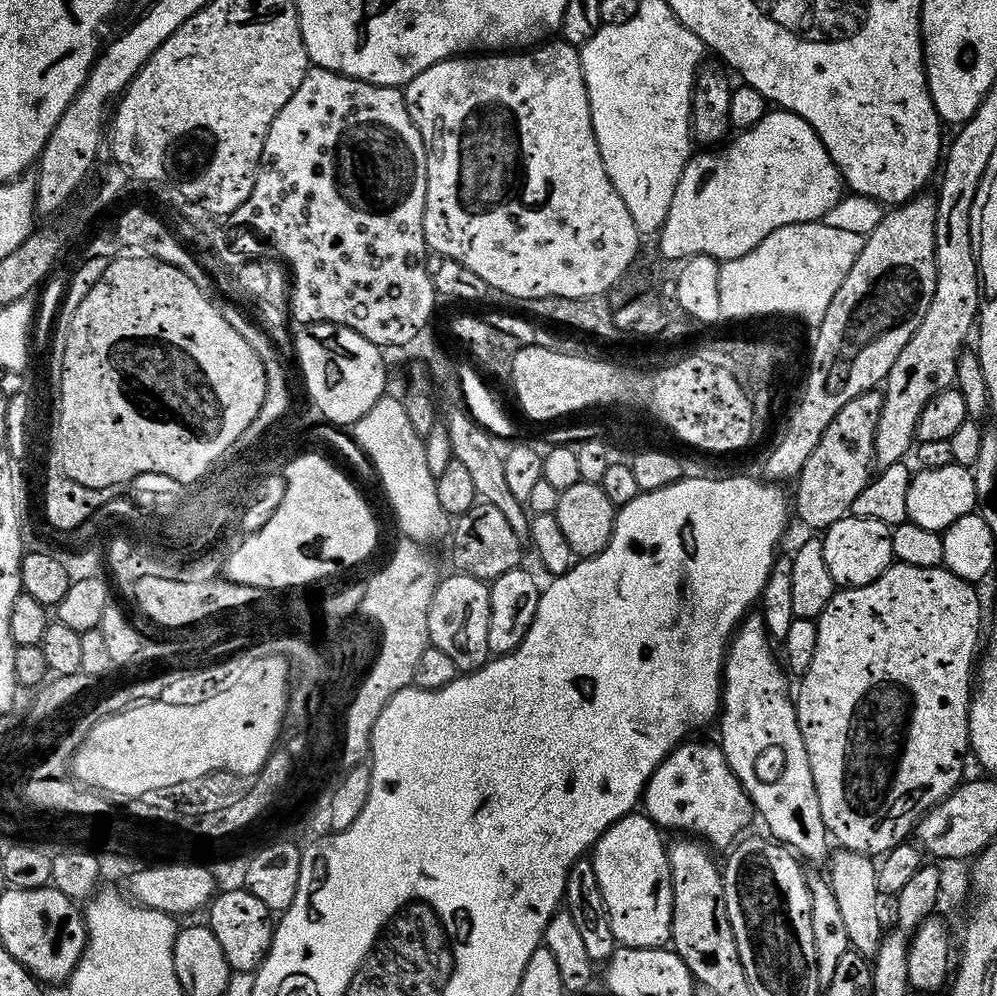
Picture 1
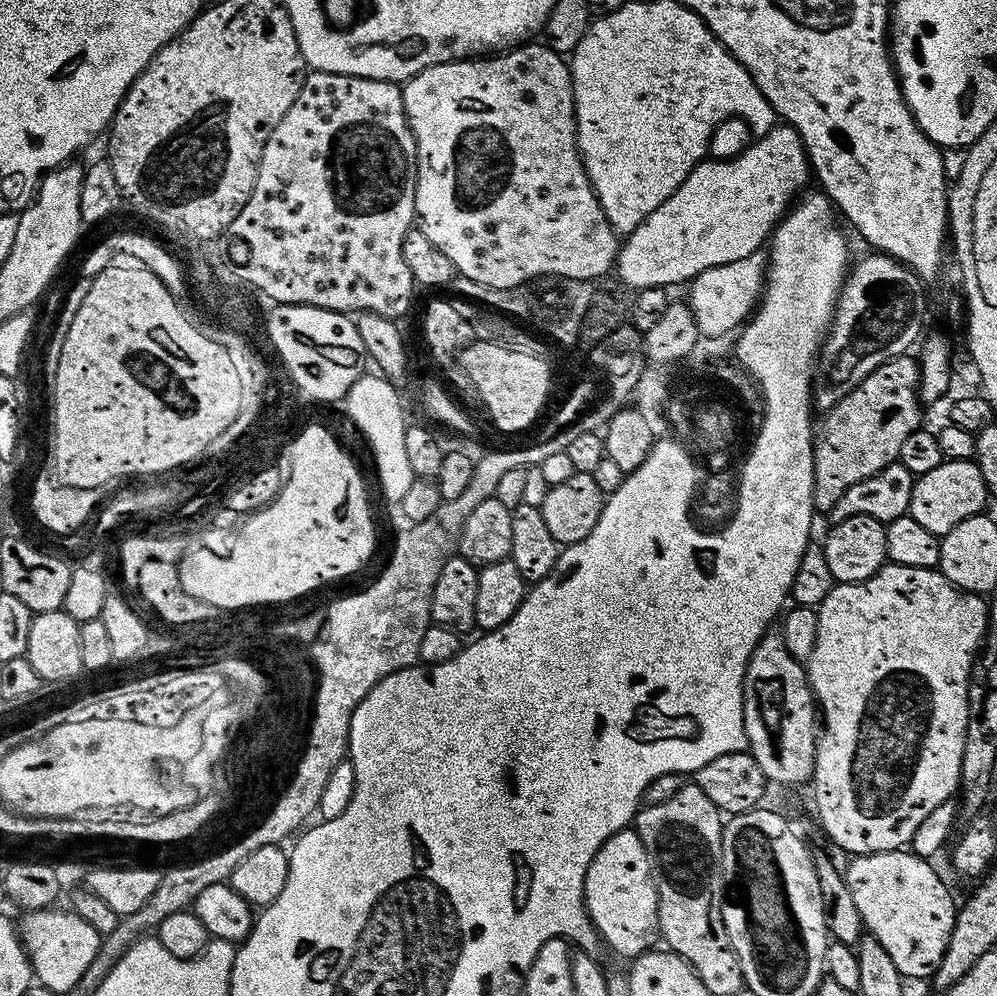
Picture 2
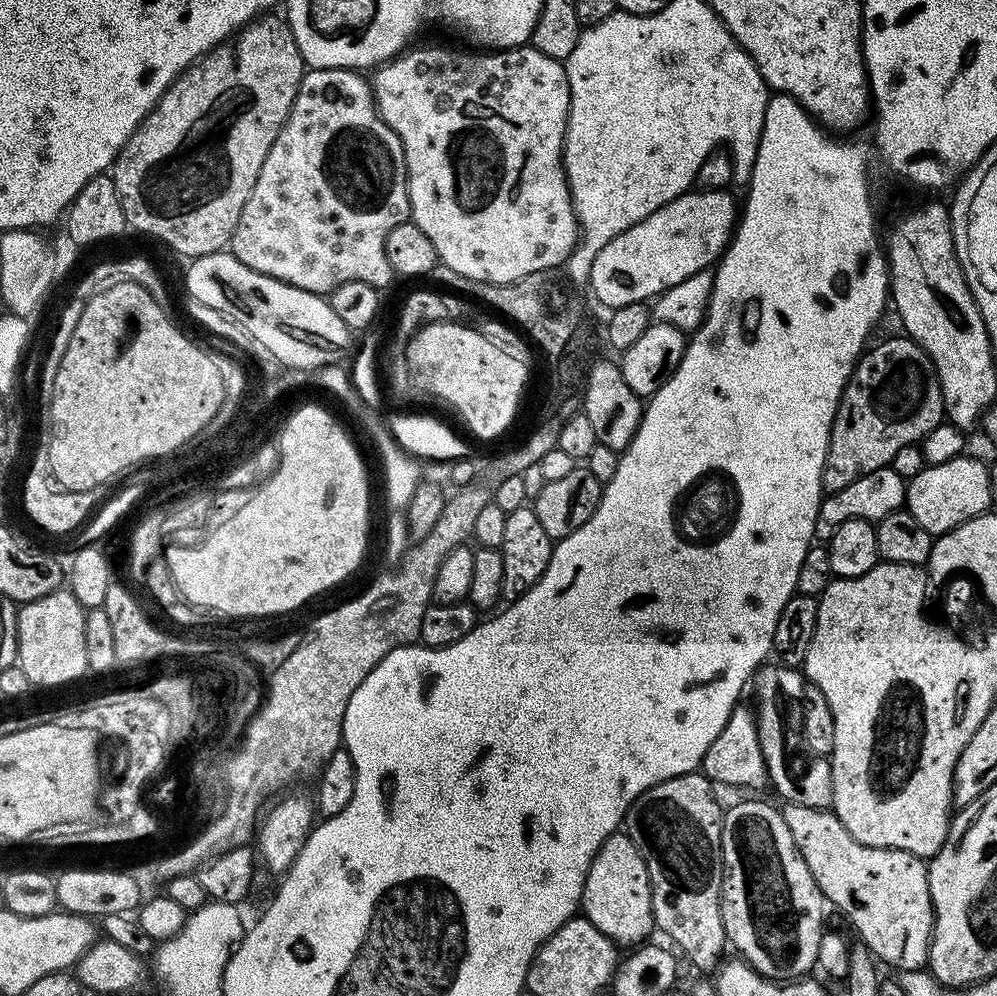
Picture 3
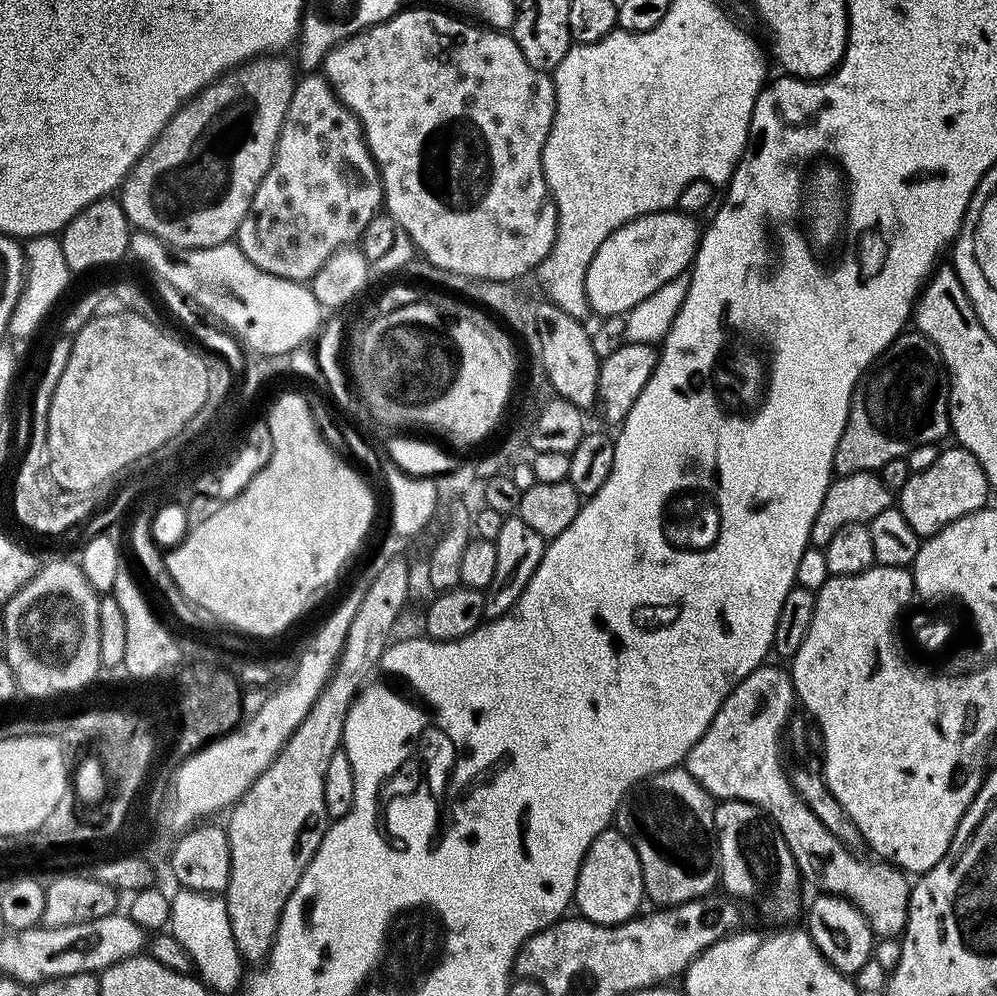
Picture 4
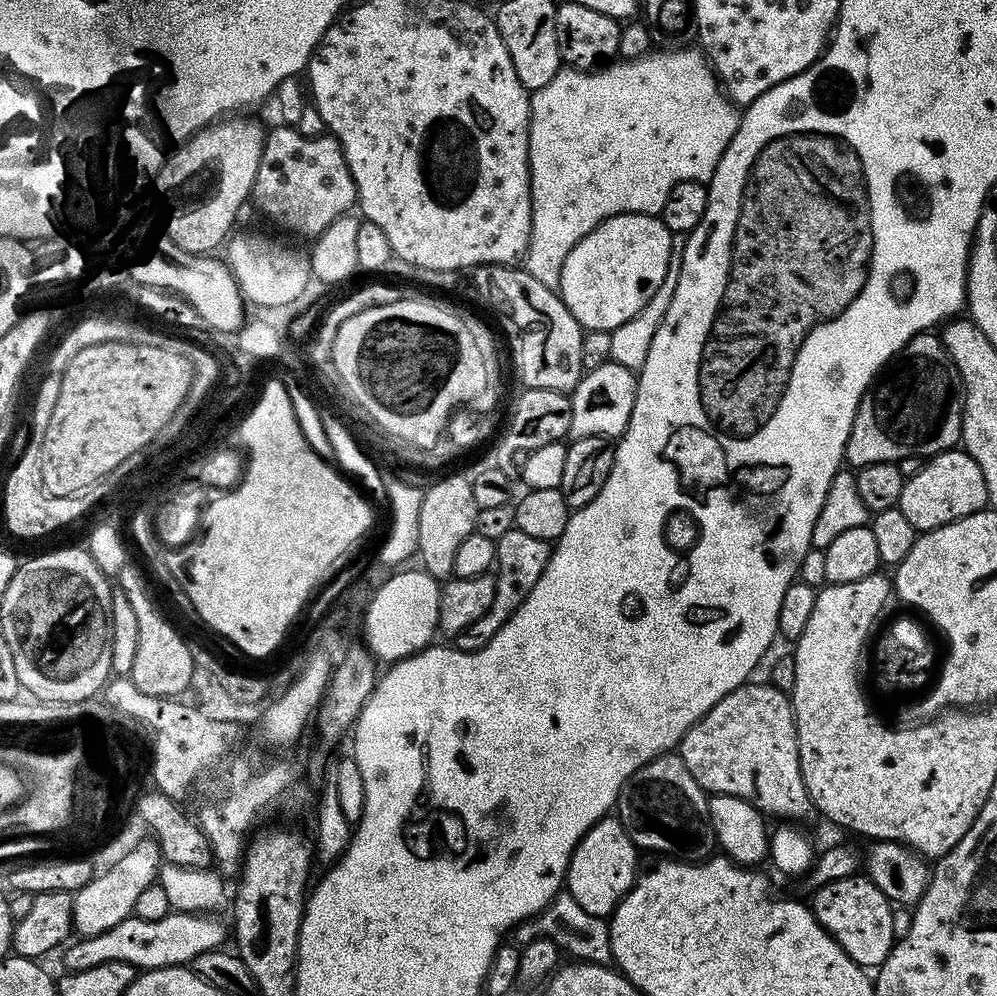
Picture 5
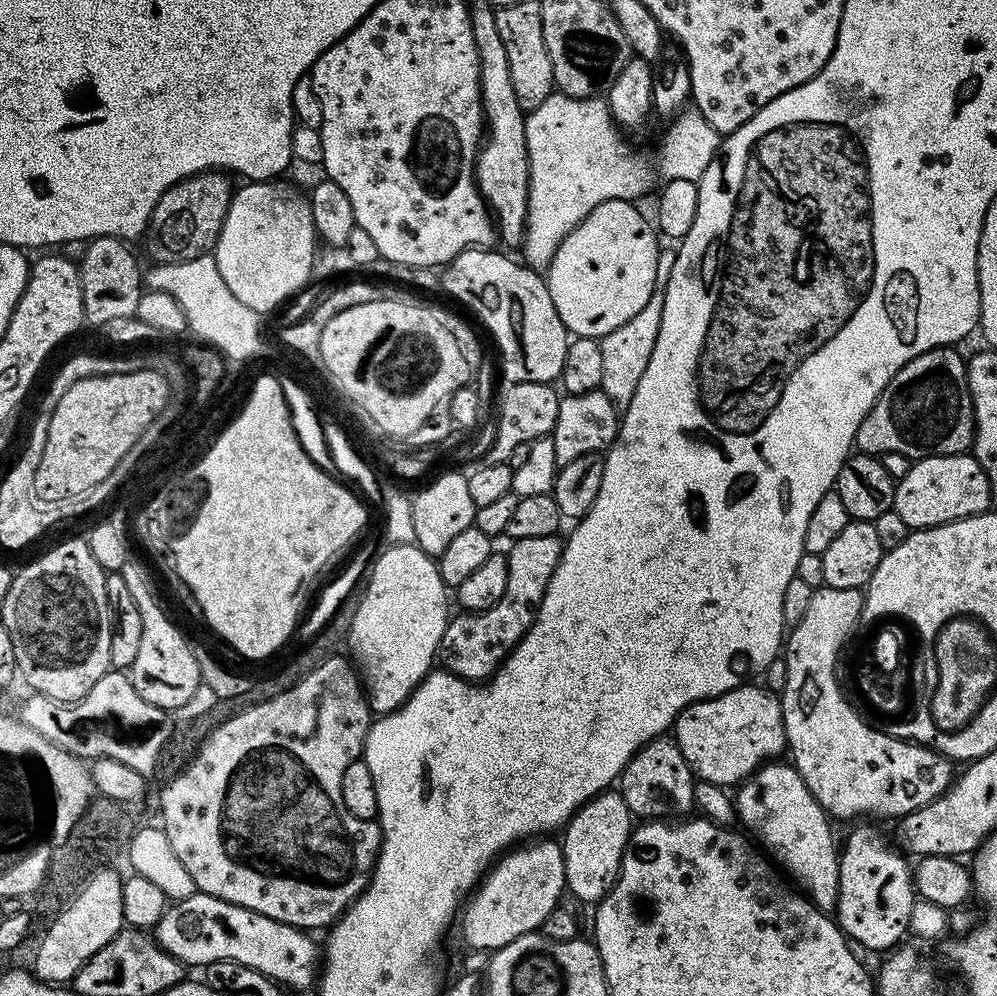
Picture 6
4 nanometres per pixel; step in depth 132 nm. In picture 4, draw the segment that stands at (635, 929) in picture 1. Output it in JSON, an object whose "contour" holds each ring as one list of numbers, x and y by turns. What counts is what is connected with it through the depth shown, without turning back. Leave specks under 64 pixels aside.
{"contour":[[614,826,608,827,594,842,590,842,590,850,586,850,582,866,578,870,578,882,574,897,575,907,580,907,579,915,595,924,625,924,641,911,640,903,645,903,644,879,642,866,634,846]]}

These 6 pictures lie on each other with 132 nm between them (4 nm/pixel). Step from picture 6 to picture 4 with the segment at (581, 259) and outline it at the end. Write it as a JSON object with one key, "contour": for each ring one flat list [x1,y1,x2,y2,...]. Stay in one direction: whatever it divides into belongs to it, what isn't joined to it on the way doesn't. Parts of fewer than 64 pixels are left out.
{"contour":[[679,210,651,212,637,220,631,220,613,236,606,238,606,242,598,246,598,254,592,256,590,266,586,270,586,298,589,309,595,315,597,312,597,317,600,318,628,314,639,309,643,300,651,301,662,286,679,281,691,269,700,245,702,228,701,225,696,225,696,220,695,215]]}

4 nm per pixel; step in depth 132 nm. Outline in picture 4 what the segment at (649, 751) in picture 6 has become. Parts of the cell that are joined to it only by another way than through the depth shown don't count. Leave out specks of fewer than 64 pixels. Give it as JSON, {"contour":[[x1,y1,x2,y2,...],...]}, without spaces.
{"contour":[[677,766,647,776,622,798,614,827,634,846,642,866,644,894,656,906,685,904,709,895,720,884,720,843,716,837,716,804,710,795,683,767]]}

